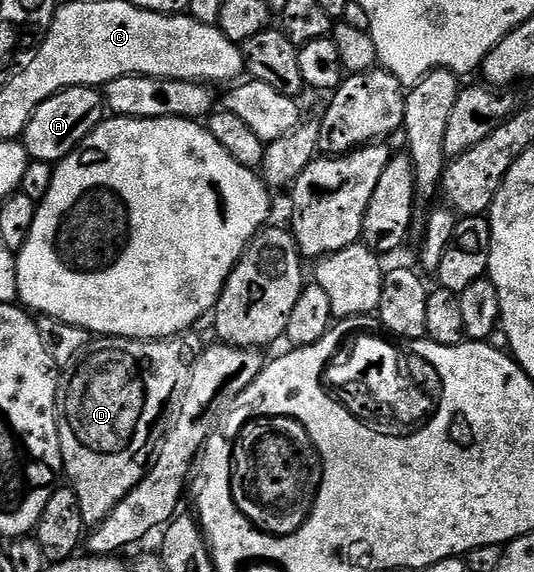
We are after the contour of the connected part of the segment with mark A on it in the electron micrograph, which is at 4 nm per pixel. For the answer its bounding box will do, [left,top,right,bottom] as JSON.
[20,85,108,163]

